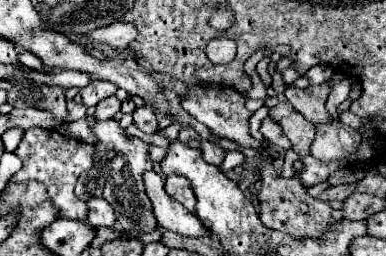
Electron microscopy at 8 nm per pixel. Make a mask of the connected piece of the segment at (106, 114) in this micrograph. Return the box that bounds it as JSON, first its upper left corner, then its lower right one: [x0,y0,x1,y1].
[95,95,121,119]

